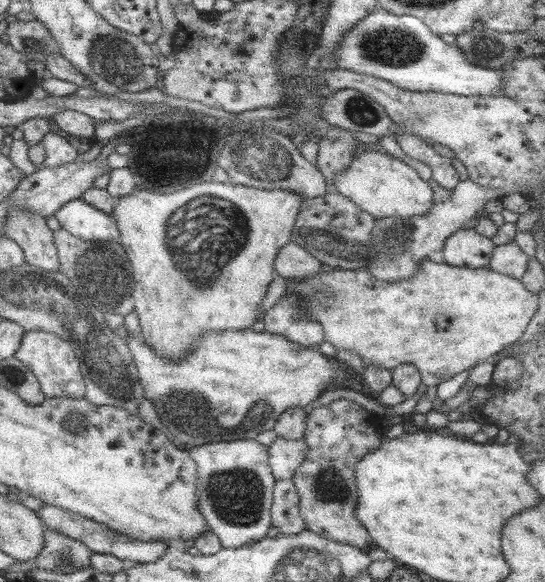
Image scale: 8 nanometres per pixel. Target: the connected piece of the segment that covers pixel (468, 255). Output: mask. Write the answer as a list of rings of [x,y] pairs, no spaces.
[[[459,229],[444,242],[440,261],[450,266],[464,268],[487,268],[496,245],[490,237],[471,229]]]

